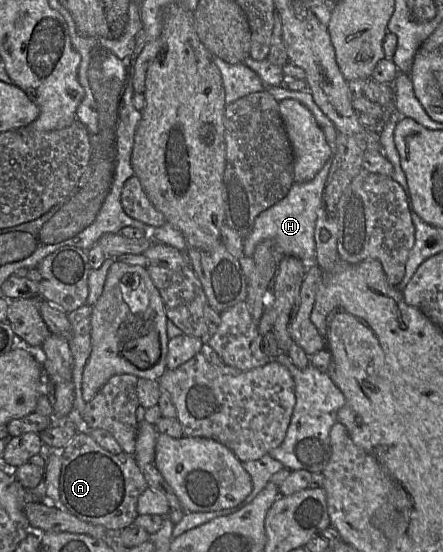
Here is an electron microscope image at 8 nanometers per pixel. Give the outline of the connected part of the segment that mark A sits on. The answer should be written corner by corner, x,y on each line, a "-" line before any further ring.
79,430
70,442
61,450
61,474
59,494
62,509
78,519
101,525
112,533
131,525
139,515
137,502
148,488
148,483
139,469
133,454
121,452
113,454
102,448
89,434
88,430

